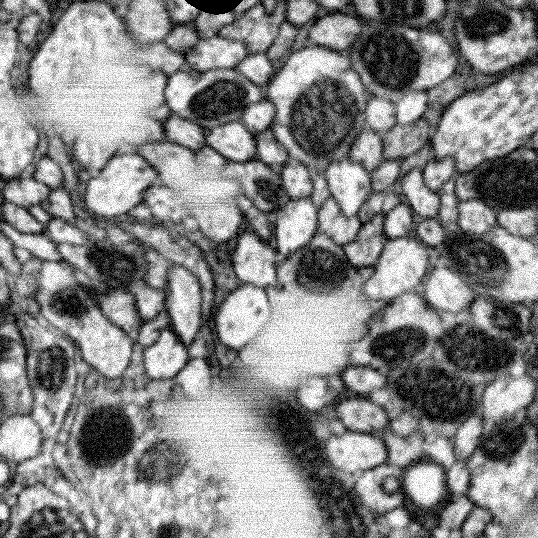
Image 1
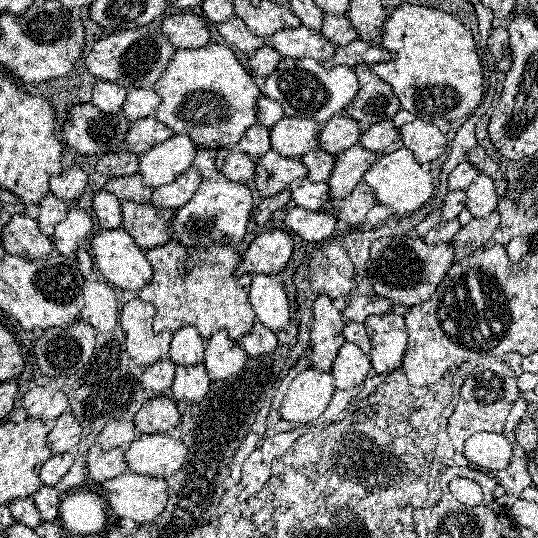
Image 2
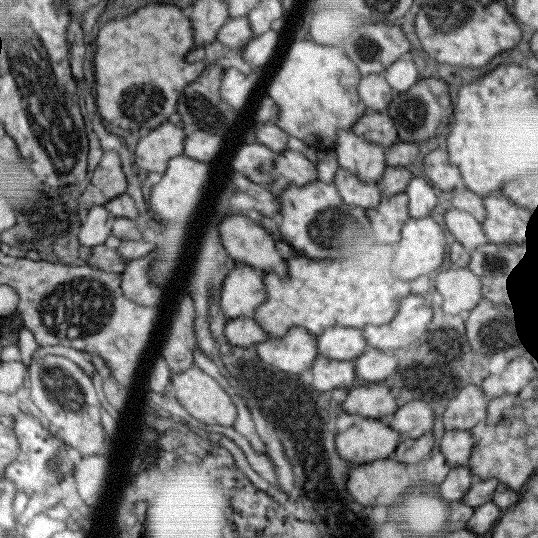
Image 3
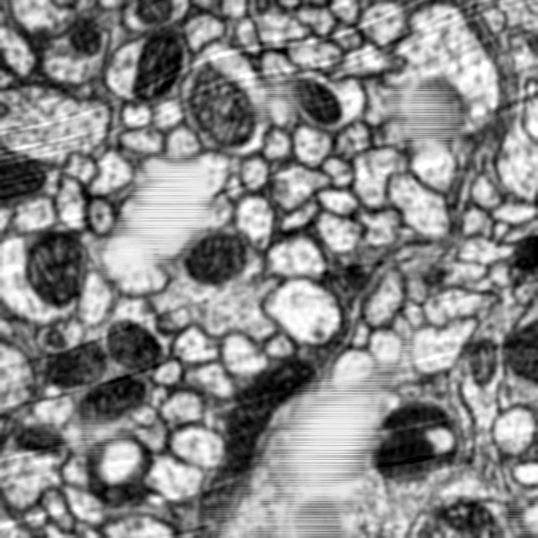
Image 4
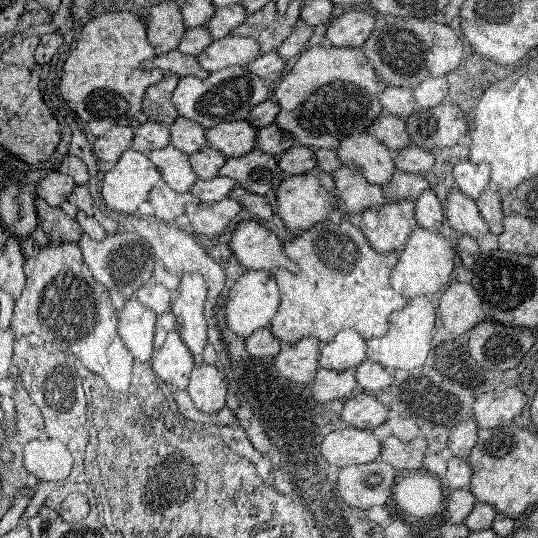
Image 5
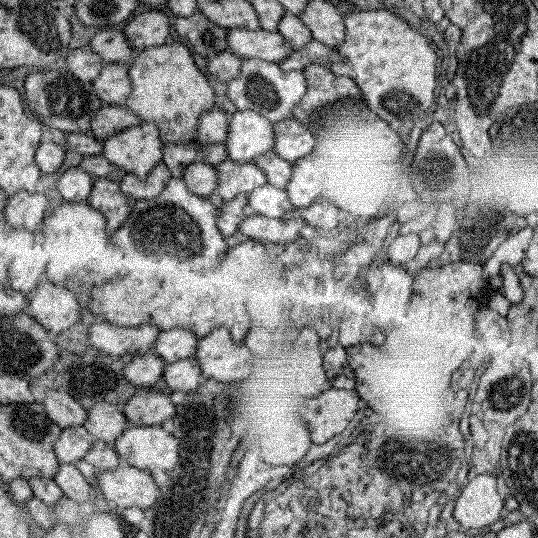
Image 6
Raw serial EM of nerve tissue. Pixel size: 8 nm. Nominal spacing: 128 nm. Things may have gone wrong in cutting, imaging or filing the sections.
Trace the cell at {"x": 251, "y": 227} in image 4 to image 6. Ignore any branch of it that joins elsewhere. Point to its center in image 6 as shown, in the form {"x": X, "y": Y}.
{"x": 180, "y": 228}

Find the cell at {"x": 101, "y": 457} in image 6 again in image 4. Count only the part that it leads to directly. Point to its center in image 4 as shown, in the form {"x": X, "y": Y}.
{"x": 154, "y": 439}

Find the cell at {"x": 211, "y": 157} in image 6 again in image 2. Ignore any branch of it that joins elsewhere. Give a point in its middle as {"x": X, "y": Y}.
{"x": 256, "y": 141}

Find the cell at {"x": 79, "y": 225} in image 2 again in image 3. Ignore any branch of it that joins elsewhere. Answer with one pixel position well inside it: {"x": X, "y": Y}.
{"x": 466, "y": 230}

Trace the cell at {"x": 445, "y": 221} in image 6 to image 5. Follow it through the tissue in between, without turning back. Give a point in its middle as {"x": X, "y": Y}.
{"x": 55, "y": 187}

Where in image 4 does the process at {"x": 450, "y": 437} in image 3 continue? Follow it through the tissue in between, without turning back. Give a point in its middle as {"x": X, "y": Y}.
{"x": 76, "y": 474}

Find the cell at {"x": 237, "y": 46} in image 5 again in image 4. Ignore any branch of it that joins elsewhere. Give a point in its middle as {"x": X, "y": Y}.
{"x": 315, "y": 51}

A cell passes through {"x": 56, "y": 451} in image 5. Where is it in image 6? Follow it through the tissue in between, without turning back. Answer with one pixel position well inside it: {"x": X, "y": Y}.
{"x": 480, "y": 505}

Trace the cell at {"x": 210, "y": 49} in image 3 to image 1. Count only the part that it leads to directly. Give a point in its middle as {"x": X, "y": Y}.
{"x": 160, "y": 59}

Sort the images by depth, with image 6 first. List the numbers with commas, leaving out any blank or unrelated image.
6, 3, 2, 5, 1, 4

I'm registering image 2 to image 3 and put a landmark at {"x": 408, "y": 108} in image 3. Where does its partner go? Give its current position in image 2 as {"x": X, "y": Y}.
{"x": 96, "y": 119}

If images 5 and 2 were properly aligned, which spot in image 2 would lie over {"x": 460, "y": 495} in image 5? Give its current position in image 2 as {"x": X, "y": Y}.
{"x": 53, "y": 497}

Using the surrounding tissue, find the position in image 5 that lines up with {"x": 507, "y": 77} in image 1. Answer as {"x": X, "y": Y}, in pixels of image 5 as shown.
{"x": 514, "y": 65}

